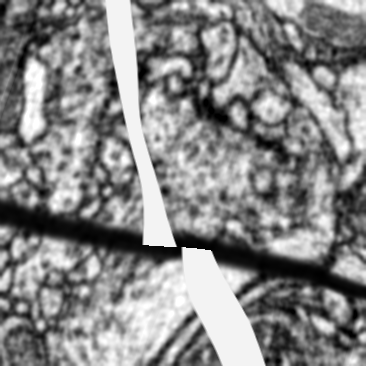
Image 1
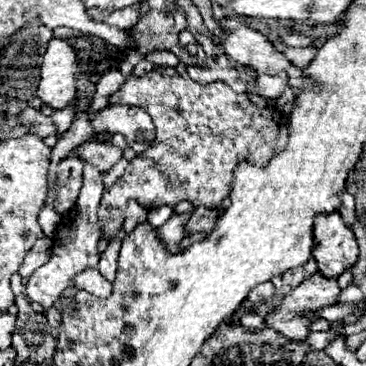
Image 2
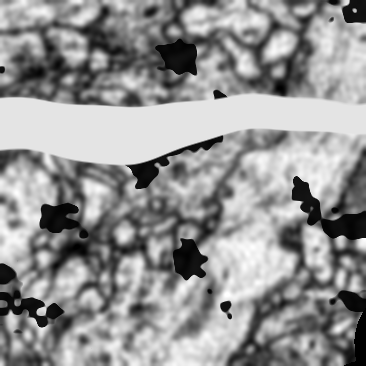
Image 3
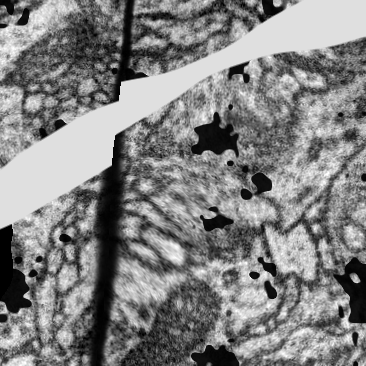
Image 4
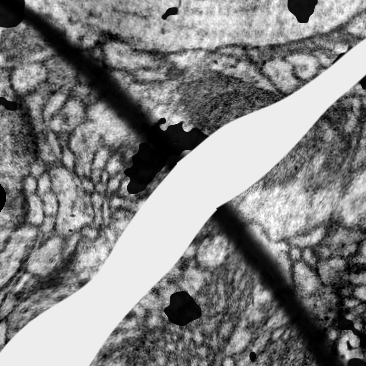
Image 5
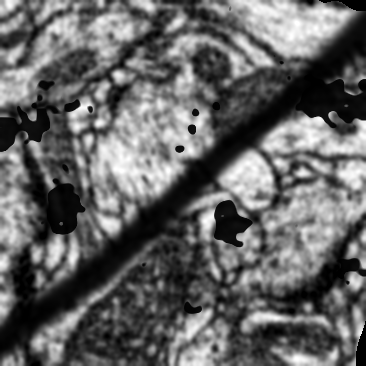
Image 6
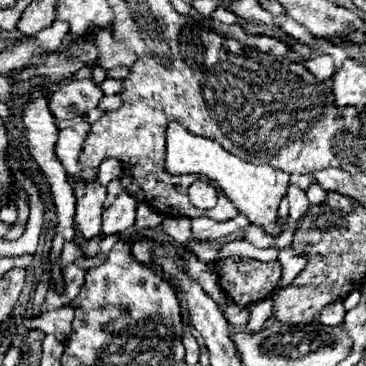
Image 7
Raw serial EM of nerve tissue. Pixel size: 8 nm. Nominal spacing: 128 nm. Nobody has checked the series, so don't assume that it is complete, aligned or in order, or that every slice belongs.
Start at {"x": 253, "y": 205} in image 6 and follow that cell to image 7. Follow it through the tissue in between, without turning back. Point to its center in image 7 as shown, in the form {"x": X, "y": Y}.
{"x": 258, "y": 190}

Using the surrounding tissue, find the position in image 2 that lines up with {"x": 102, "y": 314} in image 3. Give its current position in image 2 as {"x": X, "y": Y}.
{"x": 102, "y": 293}

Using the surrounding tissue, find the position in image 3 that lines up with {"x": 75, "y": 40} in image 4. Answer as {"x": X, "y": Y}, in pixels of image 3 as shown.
{"x": 64, "y": 43}

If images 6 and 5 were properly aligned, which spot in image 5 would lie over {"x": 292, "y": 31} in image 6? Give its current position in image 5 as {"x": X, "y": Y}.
{"x": 245, "y": 19}

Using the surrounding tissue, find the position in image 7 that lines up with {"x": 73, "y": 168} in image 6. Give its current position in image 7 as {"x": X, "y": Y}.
{"x": 61, "y": 145}

